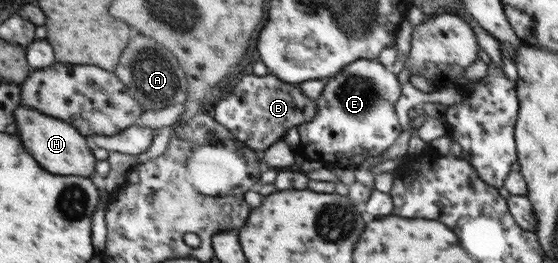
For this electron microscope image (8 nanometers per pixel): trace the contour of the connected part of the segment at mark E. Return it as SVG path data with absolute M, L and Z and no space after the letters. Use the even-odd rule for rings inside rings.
M356 60L343 68L342 73L326 80L321 95L314 101L316 114L310 121L297 127L299 143L306 151L311 150L315 157L324 159L325 165L353 167L360 164L366 157L379 155L392 145L396 135L400 133L400 125L394 115L394 101L400 95L400 85L392 73L388 73L378 61Z

